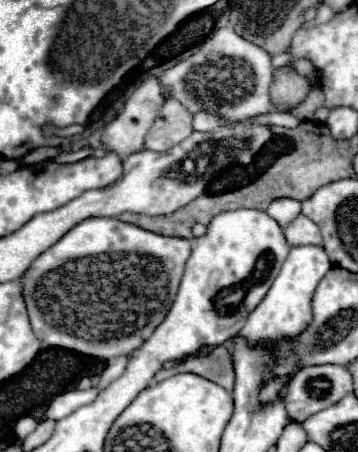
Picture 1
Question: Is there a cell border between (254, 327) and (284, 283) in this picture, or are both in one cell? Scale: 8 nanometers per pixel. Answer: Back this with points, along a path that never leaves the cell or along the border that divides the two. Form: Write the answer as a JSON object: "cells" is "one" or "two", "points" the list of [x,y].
{"cells":"one","points":[[270,307]]}

